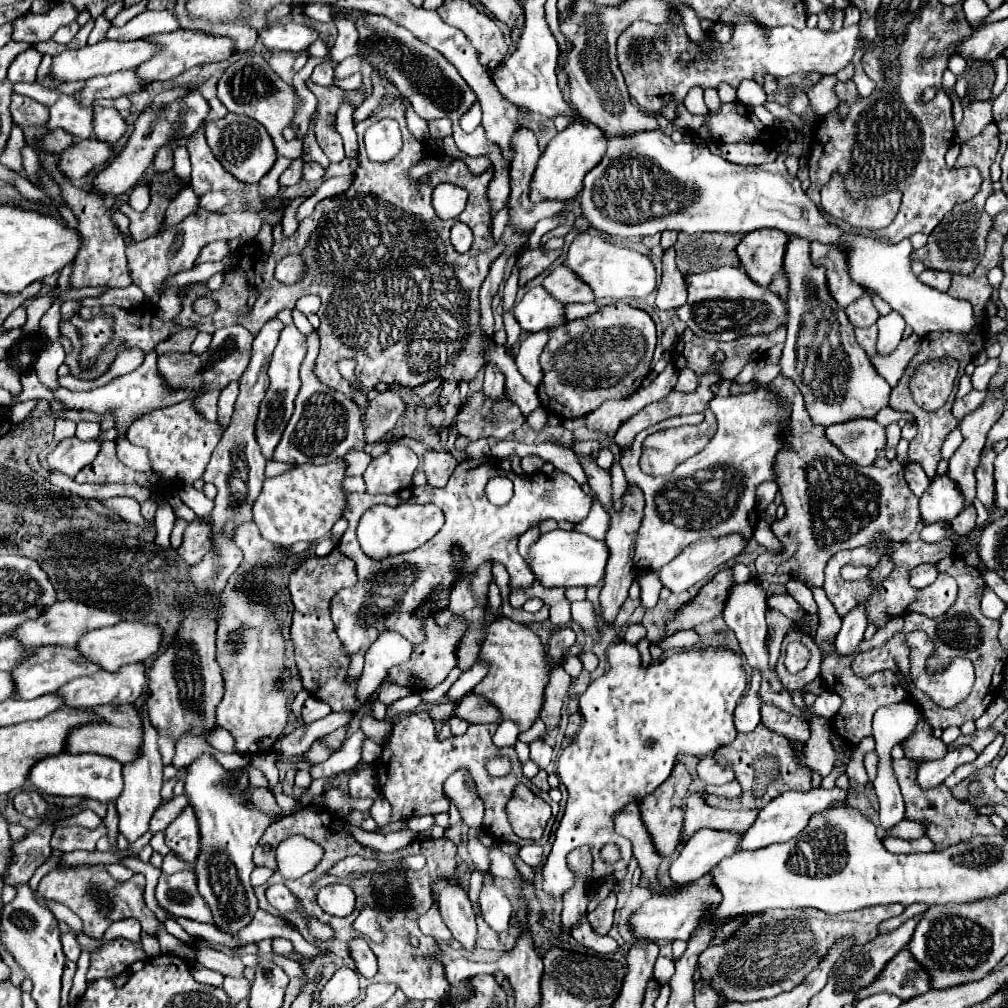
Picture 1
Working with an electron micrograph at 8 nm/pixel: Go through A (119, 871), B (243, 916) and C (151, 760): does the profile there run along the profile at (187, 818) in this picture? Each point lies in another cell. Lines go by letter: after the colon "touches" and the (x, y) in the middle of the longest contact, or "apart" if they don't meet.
A: apart
B: touches (198, 829)
C: apart

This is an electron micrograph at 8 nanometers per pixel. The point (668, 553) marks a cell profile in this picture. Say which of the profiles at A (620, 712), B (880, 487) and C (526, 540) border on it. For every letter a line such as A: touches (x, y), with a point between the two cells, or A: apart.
A: apart
B: touches (787, 425)
C: apart

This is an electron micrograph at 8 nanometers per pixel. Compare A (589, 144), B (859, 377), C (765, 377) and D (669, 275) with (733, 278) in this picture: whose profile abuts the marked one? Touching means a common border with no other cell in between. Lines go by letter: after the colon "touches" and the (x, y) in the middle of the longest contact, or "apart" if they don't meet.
A: apart
B: touches (787, 313)
C: apart
D: touches (687, 293)

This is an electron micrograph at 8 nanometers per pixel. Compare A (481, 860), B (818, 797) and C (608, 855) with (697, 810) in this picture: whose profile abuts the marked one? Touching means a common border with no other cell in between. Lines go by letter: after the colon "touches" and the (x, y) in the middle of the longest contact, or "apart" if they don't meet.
A: apart
B: touches (753, 823)
C: apart

